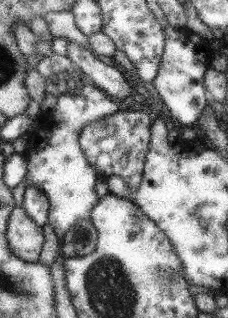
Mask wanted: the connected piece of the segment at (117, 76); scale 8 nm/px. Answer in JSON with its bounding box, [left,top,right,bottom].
[65,37,133,99]

